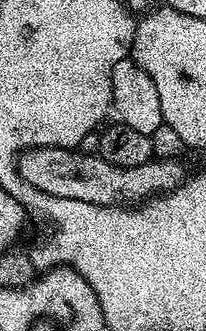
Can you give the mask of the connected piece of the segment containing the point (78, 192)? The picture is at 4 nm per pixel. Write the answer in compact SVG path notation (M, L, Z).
M28 148L17 157L17 173L35 190L55 198L95 206L137 206L166 192L173 192L187 179L180 159L152 159L143 166L111 166L99 154L71 148Z

